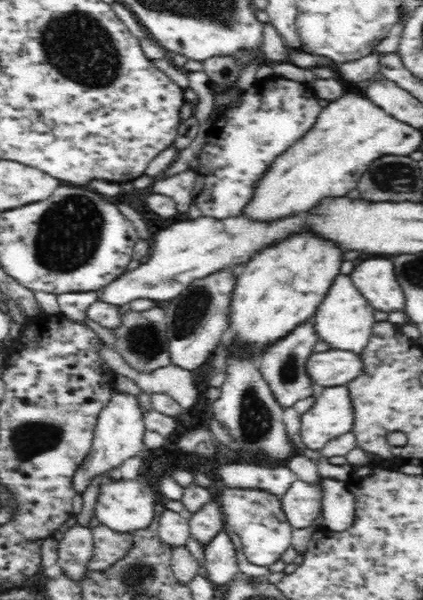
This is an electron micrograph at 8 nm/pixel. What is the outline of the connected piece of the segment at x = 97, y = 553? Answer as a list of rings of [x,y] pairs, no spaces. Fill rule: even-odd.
[[[102,523],[91,528],[91,533],[93,536],[92,556],[86,562],[86,568],[90,571],[108,568],[118,558],[122,558],[122,554],[132,544],[131,533],[118,532]]]

